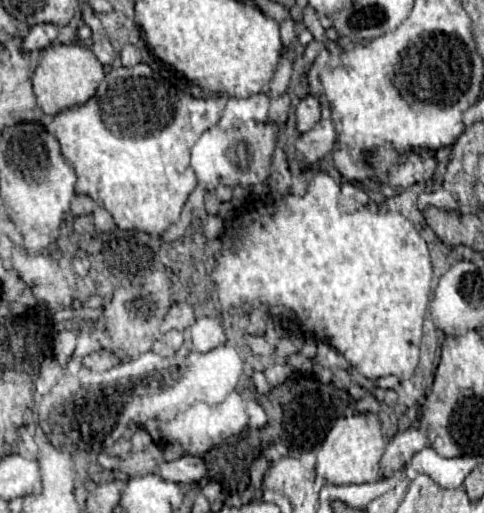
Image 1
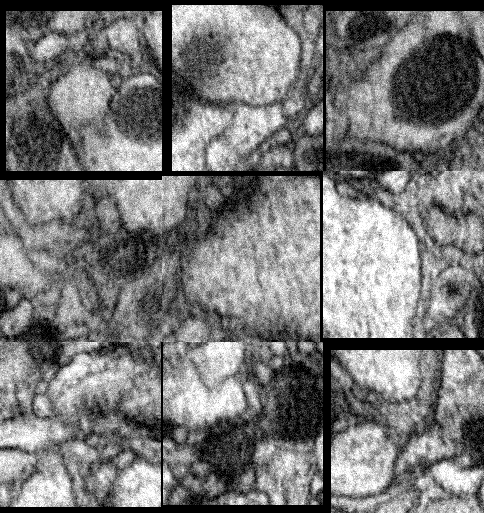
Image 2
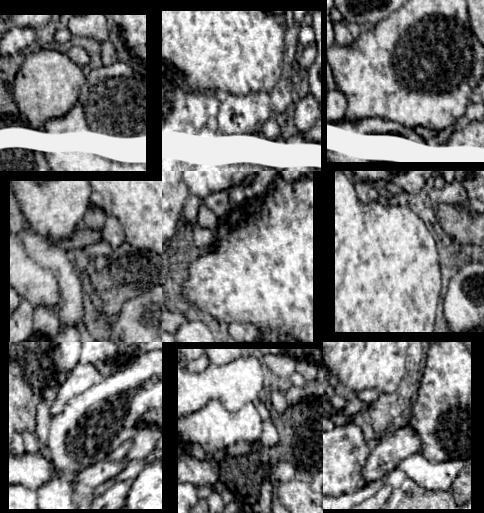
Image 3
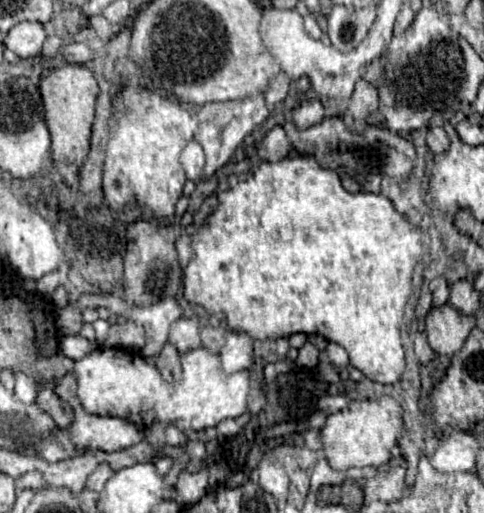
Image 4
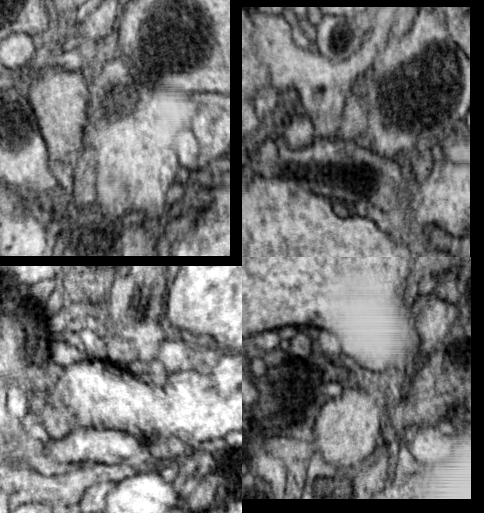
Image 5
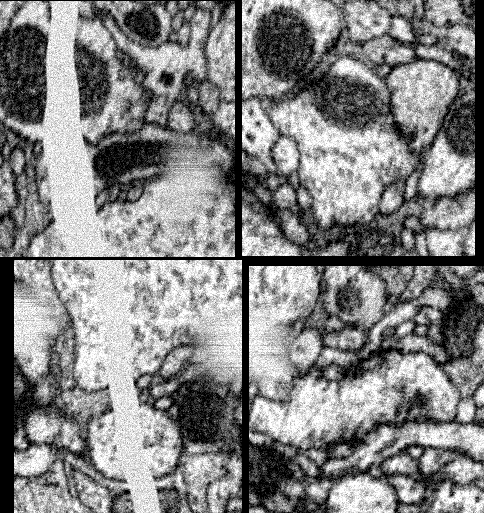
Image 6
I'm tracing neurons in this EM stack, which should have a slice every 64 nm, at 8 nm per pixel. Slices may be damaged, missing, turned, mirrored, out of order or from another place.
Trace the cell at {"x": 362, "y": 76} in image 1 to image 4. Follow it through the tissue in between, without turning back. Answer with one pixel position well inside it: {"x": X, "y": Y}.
{"x": 429, "y": 69}

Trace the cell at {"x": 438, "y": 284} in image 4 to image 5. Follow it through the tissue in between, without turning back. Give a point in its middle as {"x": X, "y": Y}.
{"x": 426, "y": 286}

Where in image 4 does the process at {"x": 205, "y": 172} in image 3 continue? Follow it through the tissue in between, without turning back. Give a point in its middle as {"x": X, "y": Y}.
{"x": 192, "y": 161}

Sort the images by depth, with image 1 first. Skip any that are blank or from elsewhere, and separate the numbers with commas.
1, 3, 2, 6, 5, 4

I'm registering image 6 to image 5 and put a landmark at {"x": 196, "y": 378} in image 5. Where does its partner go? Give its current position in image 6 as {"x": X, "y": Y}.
{"x": 294, "y": 372}

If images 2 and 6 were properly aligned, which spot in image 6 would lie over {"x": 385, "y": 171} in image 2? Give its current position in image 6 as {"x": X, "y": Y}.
{"x": 99, "y": 177}

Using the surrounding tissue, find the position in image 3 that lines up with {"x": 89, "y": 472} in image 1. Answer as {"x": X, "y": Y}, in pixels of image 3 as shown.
{"x": 94, "y": 485}

